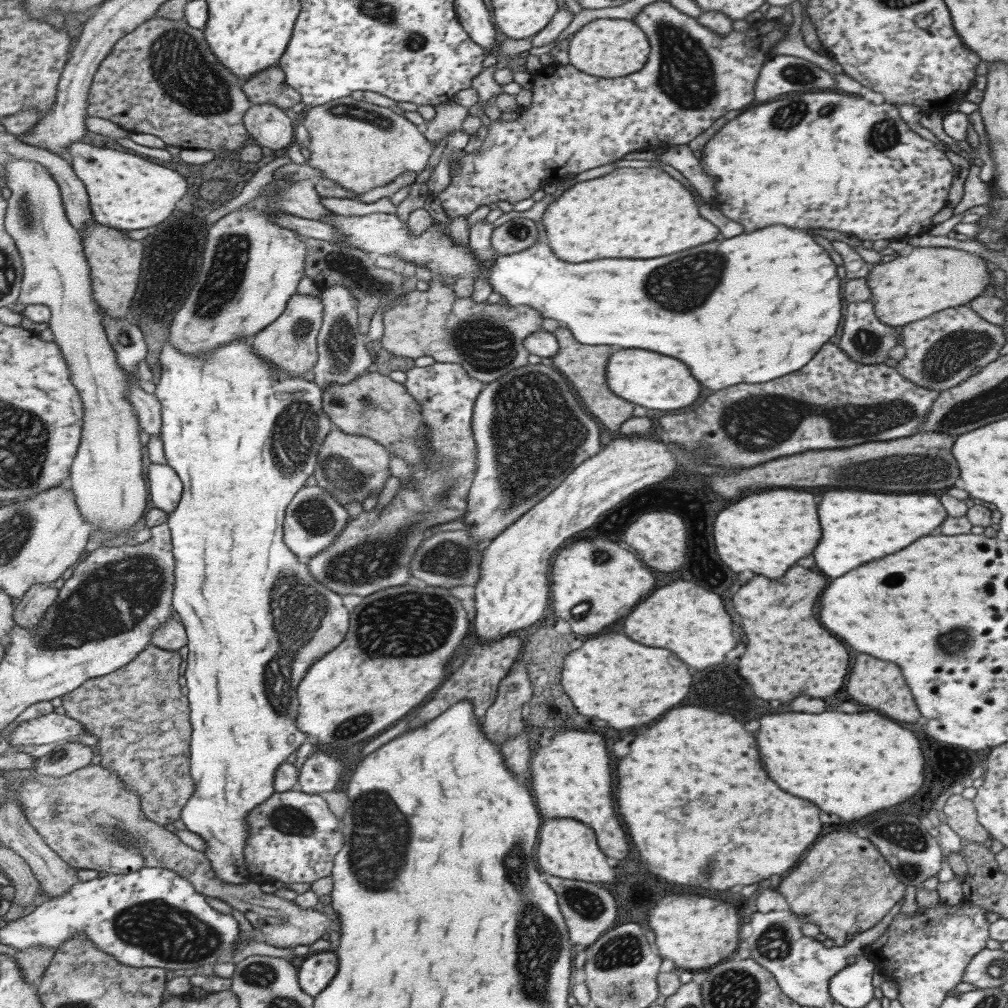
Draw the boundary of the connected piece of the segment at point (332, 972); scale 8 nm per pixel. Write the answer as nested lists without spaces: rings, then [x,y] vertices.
[[[336,951],[310,953],[300,966],[299,980],[302,989],[311,996],[321,994],[339,970],[339,957]]]

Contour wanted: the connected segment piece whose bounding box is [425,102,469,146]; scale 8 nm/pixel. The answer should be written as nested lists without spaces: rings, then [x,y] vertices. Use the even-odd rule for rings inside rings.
[[[457,102],[443,103],[435,107],[436,115],[430,121],[426,121],[427,140],[438,146],[441,138],[451,130],[463,130],[463,120],[469,115],[466,106]]]

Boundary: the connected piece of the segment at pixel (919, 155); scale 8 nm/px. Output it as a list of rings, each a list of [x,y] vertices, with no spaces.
[[[789,92],[783,96],[783,100],[767,102],[761,106],[755,106],[739,114],[737,118],[727,121],[715,132],[711,139],[704,145],[700,157],[702,171],[707,176],[715,178],[713,190],[715,190],[715,202],[717,210],[721,210],[723,216],[727,216],[733,222],[739,222],[745,232],[759,230],[763,226],[759,224],[783,224],[787,228],[825,228],[841,233],[851,234],[862,240],[892,240],[907,238],[919,233],[925,233],[931,228],[931,218],[946,206],[948,190],[953,176],[953,165],[943,152],[933,147],[933,143],[924,140],[913,133],[907,124],[899,117],[895,106],[891,103],[875,105],[862,99],[858,94],[845,96],[845,94],[831,94],[831,92],[811,92],[811,94],[797,94]]]

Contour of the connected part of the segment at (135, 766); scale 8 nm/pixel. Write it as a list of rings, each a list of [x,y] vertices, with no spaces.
[[[149,644],[131,662],[113,674],[83,683],[73,692],[61,696],[63,707],[71,718],[85,722],[86,730],[99,737],[95,745],[105,768],[114,770],[124,780],[127,788],[141,797],[142,809],[157,824],[173,824],[182,820],[182,812],[196,792],[191,774],[191,742],[193,724],[190,721],[190,700],[181,694],[179,668],[183,658],[178,651],[157,648]]]

